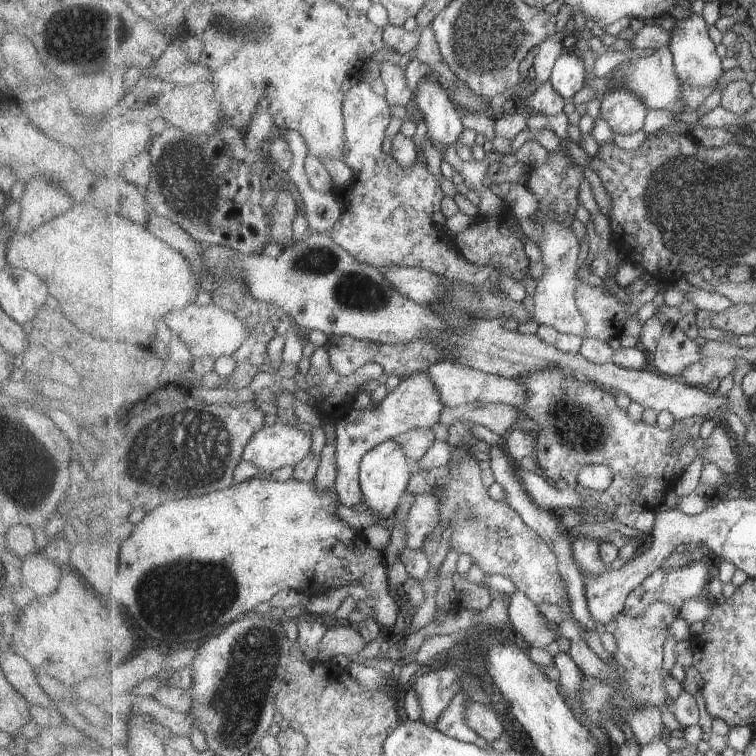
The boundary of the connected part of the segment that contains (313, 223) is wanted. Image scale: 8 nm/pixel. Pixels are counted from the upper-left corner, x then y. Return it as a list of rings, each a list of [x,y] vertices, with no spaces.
[[[298,167],[291,171],[290,180],[296,184],[302,198],[309,231],[326,234],[344,211],[341,202],[334,198],[332,192],[323,193],[312,188],[309,176]]]

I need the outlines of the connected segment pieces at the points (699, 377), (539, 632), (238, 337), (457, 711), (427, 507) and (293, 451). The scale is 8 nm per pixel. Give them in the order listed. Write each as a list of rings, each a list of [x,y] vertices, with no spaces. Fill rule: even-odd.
[[[704,357],[690,365],[680,377],[690,386],[706,389],[713,380],[723,381],[732,370],[735,370],[733,359],[722,357]]]
[[[516,590],[510,595],[510,623],[525,641],[533,647],[547,648],[559,635],[550,630],[548,621],[539,608],[522,592]]]
[[[193,303],[186,306],[183,312],[179,312],[179,316],[183,316],[183,320],[179,320],[179,324],[175,324],[175,320],[171,320],[175,316],[177,316],[175,310],[171,314],[167,314],[163,325],[171,329],[175,333],[174,337],[181,339],[189,347],[189,352],[192,352],[194,358],[208,356],[213,356],[213,358],[230,356],[233,358],[234,354],[251,336],[247,325],[240,318],[237,318],[236,314],[219,308],[216,304],[201,306]]]
[[[463,689],[453,698],[451,705],[436,722],[435,728],[442,734],[459,739],[460,741],[476,743],[485,748],[491,747],[493,744],[483,739],[468,726],[467,711],[471,700],[466,693],[466,690]]]
[[[418,494],[414,496],[410,517],[406,522],[408,548],[421,548],[425,539],[438,527],[442,520],[440,504],[442,498],[437,494]]]
[[[275,422],[263,427],[245,447],[244,460],[256,464],[263,472],[272,473],[301,462],[313,448],[309,433],[290,424]]]

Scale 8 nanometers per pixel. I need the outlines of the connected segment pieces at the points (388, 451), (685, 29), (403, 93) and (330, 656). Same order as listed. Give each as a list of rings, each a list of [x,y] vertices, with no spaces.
[[[393,439],[370,450],[365,454],[360,464],[360,483],[366,506],[369,506],[381,517],[395,516],[401,496],[406,494],[414,470],[414,464],[412,460],[409,460],[404,446]]]
[[[698,6],[689,10],[691,16],[677,21],[677,26],[671,31],[671,43],[668,45],[674,57],[674,66],[677,76],[684,85],[691,87],[709,87],[716,85],[724,76],[721,58],[715,50],[715,42],[709,36],[709,26],[702,18]]]
[[[393,55],[390,61],[382,63],[381,78],[386,88],[385,98],[391,106],[407,106],[413,100],[414,92],[405,78],[404,59]]]
[[[353,624],[331,628],[318,645],[318,657],[316,660],[327,663],[335,660],[335,656],[340,654],[355,656],[367,645],[368,643],[363,639],[359,629]]]

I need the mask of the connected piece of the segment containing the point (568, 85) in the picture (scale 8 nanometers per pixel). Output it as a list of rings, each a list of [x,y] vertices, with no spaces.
[[[571,49],[556,61],[549,82],[560,96],[570,101],[581,88],[587,86],[587,78],[584,61],[579,53]]]

